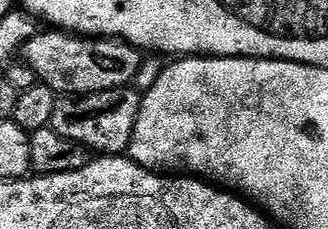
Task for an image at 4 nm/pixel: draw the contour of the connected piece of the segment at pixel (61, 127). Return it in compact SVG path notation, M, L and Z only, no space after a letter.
M130 85L91 95L59 97L56 109L52 109L52 121L49 126L56 129L60 137L68 137L68 141L76 141L89 147L91 152L99 156L122 155L129 152L130 142L134 139L142 97L143 92L135 91Z

